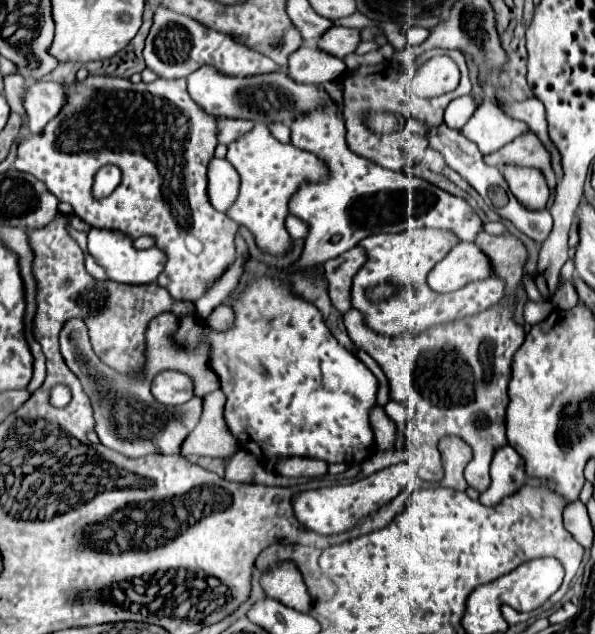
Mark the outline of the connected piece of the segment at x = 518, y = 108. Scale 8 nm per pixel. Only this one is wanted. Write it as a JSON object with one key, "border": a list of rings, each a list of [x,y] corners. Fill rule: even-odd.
{"border":[[[531,98],[527,102],[511,102],[507,104],[507,108],[503,108],[509,116],[519,118],[523,122],[529,124],[529,128],[535,132],[536,136],[541,140],[544,146],[551,154],[552,168],[558,180],[563,178],[563,168],[561,163],[561,154],[548,134],[547,120],[545,120],[545,106],[537,100]]]}

